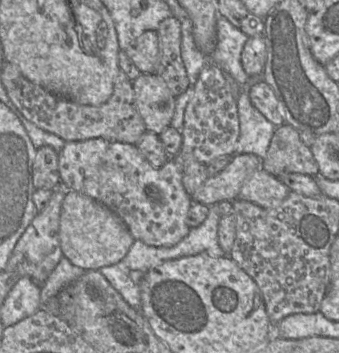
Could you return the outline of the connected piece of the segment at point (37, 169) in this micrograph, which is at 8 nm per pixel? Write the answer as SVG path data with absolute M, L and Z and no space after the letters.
M51 146L36 150L32 168L32 181L36 189L52 190L60 183L58 153Z

